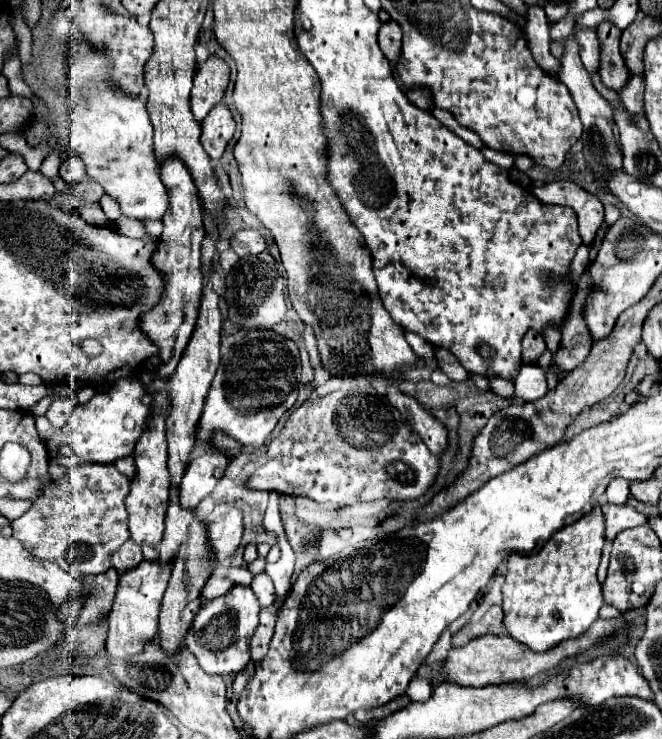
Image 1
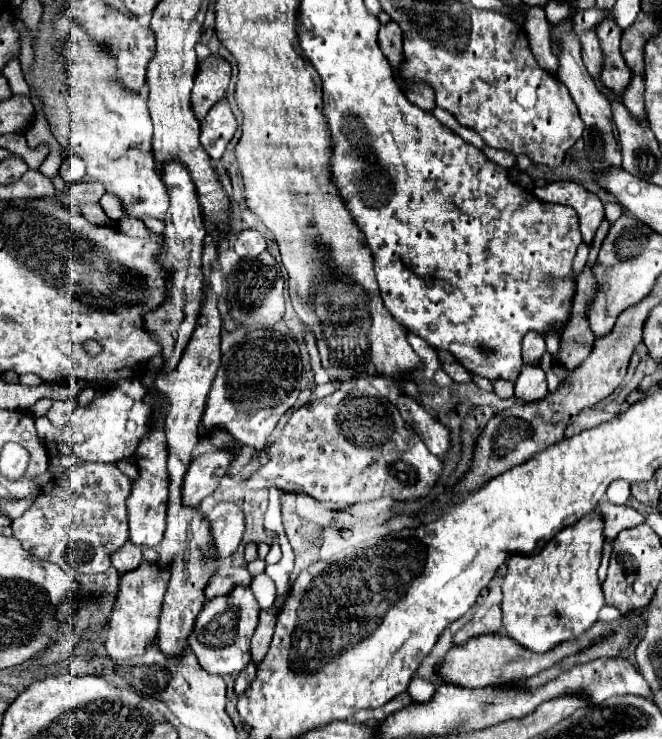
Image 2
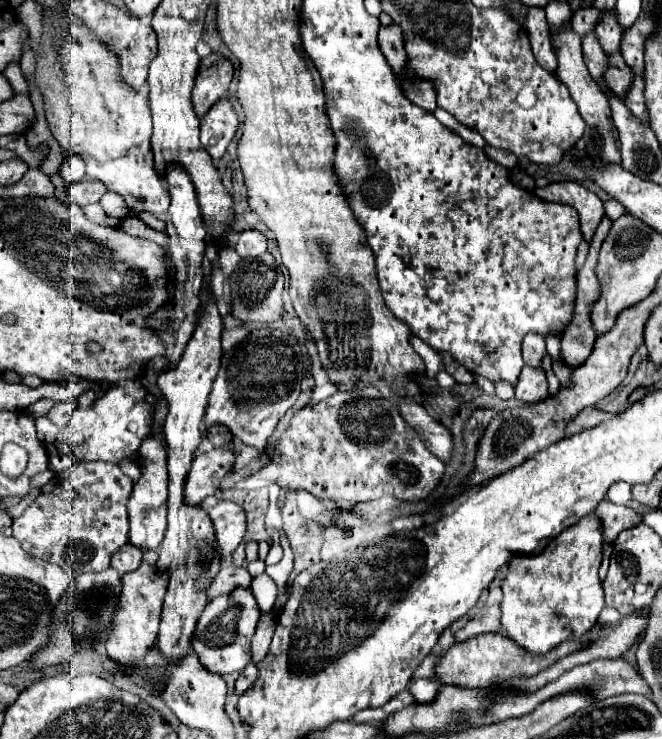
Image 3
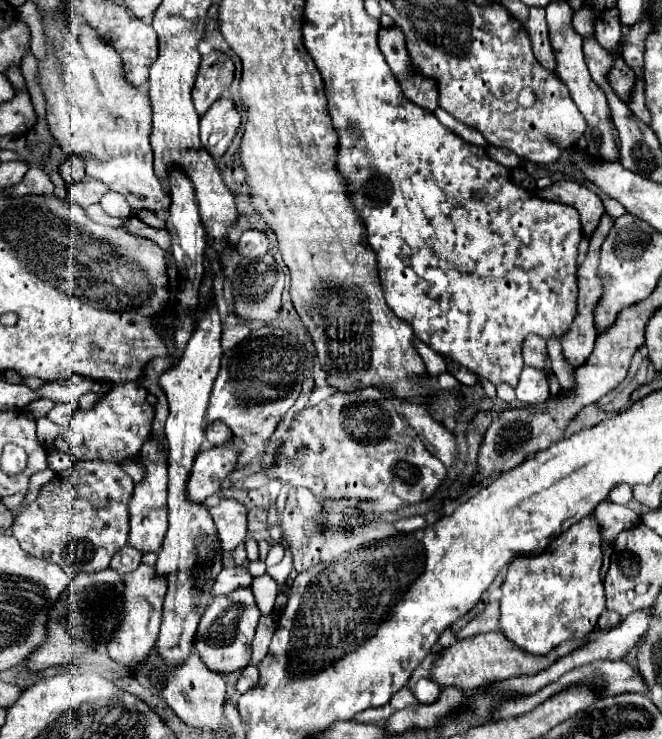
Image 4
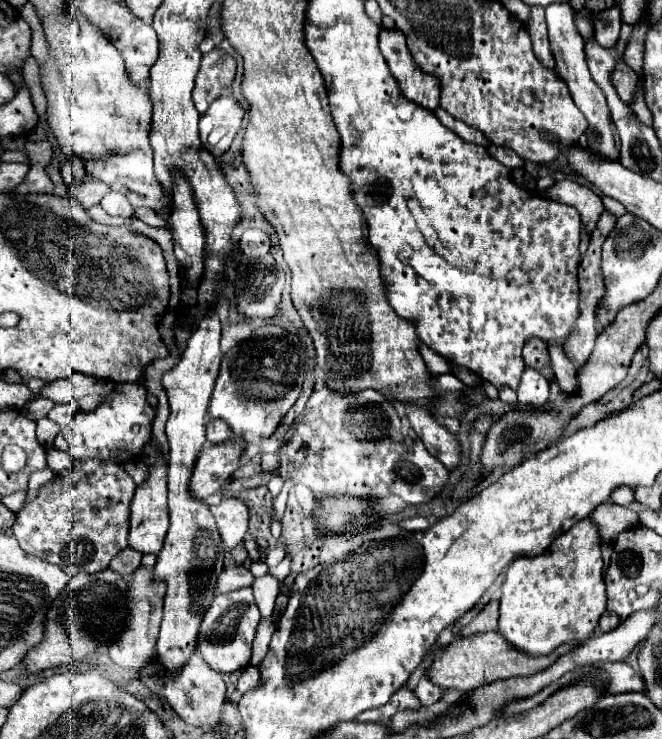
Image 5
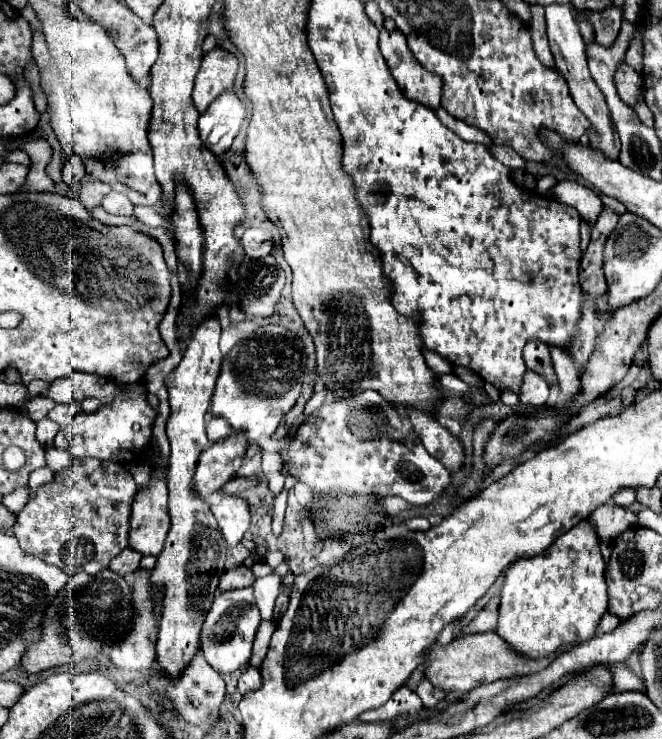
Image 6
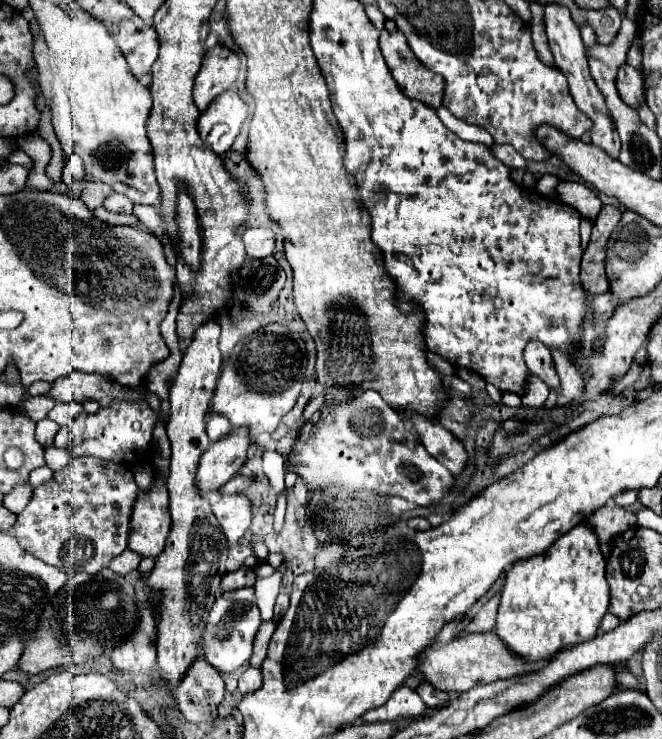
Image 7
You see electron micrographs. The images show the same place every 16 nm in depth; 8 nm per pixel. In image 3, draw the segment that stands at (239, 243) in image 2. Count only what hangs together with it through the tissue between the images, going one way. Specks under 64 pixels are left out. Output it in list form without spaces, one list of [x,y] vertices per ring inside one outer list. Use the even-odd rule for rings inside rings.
[[[244,230],[238,242],[234,244],[234,250],[246,258],[256,258],[264,254],[266,248],[268,248],[268,238],[260,230]]]

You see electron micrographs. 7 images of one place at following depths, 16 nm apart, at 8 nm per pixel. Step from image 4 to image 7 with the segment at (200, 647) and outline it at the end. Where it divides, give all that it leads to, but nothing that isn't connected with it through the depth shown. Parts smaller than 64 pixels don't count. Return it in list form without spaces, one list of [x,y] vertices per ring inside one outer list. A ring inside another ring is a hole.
[[[240,588],[232,592],[224,592],[222,596],[216,598],[206,628],[204,628],[204,658],[220,672],[234,672],[240,668],[244,662],[250,660],[252,654],[252,644],[258,634],[258,628],[262,624],[260,610],[256,606],[254,598],[254,588]]]

